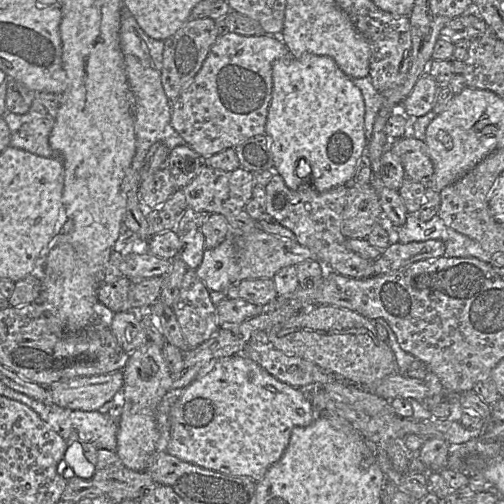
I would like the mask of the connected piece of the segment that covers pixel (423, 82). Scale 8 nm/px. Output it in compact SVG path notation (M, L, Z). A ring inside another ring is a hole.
M423 72L411 93L402 102L407 117L420 117L433 110L440 86L430 73Z

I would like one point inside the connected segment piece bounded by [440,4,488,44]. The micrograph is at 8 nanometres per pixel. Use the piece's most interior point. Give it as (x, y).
(470, 25)

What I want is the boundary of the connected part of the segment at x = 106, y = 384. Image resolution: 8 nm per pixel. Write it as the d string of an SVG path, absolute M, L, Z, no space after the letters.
M123 371L61 380L48 388L53 404L79 411L97 411L122 390Z

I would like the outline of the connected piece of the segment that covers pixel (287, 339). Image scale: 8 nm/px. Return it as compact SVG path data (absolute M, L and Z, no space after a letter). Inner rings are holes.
M320 306L273 326L266 333L276 349L288 356L311 361L354 385L368 385L398 372L395 355L376 331L373 322L355 311Z

